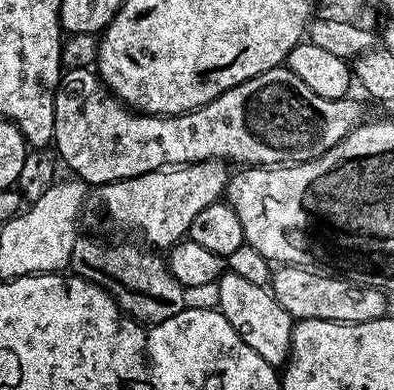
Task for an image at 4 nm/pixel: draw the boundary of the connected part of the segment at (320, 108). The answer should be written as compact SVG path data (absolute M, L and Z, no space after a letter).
M288 66L267 70L247 82L243 82L223 94L219 94L219 98L207 102L202 108L197 108L193 112L181 112L177 116L147 116L126 108L125 105L105 87L100 76L97 75L92 67L62 71L61 81L53 97L55 98L55 130L53 131L52 147L54 149L57 148L58 153L56 152L56 155L59 157L59 160L59 155L61 155L62 161L60 160L60 163L62 165L65 163L66 166L73 171L70 173L72 173L76 179L85 181L86 185L89 186L113 184L117 180L135 178L148 172L160 172L174 166L194 164L195 162L203 162L204 160L223 160L230 165L237 164L233 166L284 166L287 164L302 164L303 162L314 160L323 154L327 154L327 150L331 150L331 146L335 146L343 138L347 138L347 134L352 132L363 120L361 108L353 101L353 98L346 98L344 100L319 98L319 94L315 94L315 90L310 90L310 88L300 80L299 74L292 72Z

